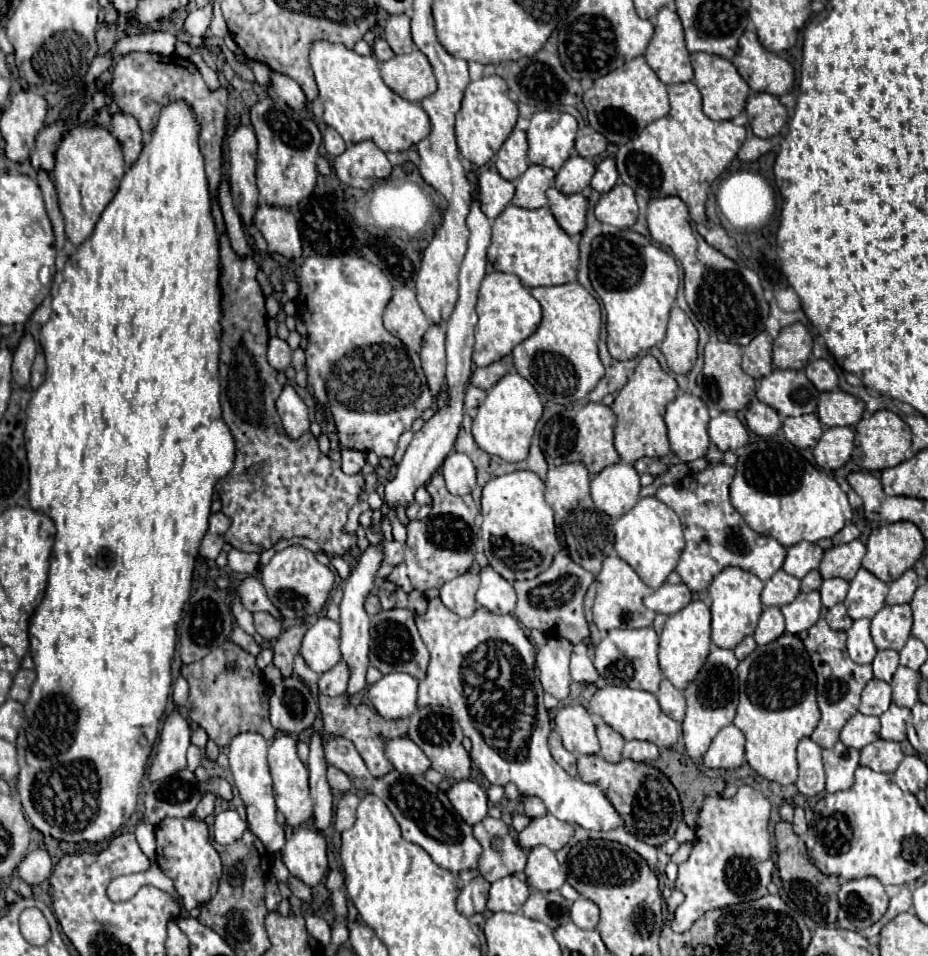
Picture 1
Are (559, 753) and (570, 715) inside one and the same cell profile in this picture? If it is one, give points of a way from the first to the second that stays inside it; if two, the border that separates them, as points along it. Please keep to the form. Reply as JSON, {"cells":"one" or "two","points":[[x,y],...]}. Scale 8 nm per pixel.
{"cells":"two","points":[[553,728],[560,734],[564,747],[568,751],[570,751],[570,753],[575,753],[577,756]]}

